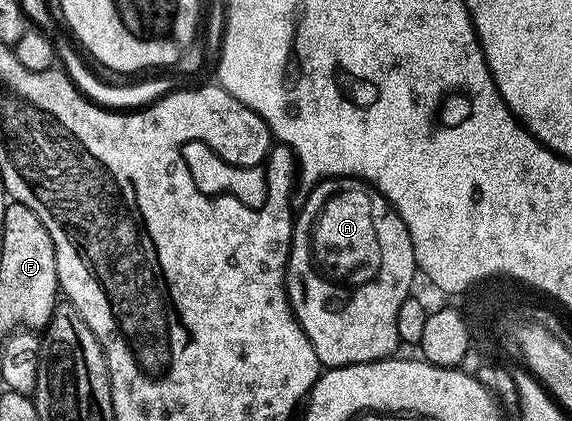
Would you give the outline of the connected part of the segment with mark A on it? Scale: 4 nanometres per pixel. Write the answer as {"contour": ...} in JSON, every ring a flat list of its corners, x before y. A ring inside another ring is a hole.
{"contour":[[327,177,325,181,319,181,314,186,312,193,315,198,317,196,330,198,323,203,322,210,319,211,315,221,313,200,310,199,301,202,302,210,297,210,294,219,294,234,290,240,290,258,286,264,286,294,290,300,294,317,300,323,304,335,308,335,308,339,318,356,318,362,326,369,335,369,356,363,372,363,385,357,395,356,400,344,396,327,397,312,406,297,411,296,413,289,410,288,414,285,414,277,416,278,412,239,408,235,408,227,404,223,404,219,400,219,397,211,387,203,384,194,378,192,373,185,365,181,358,181,354,177]]}

